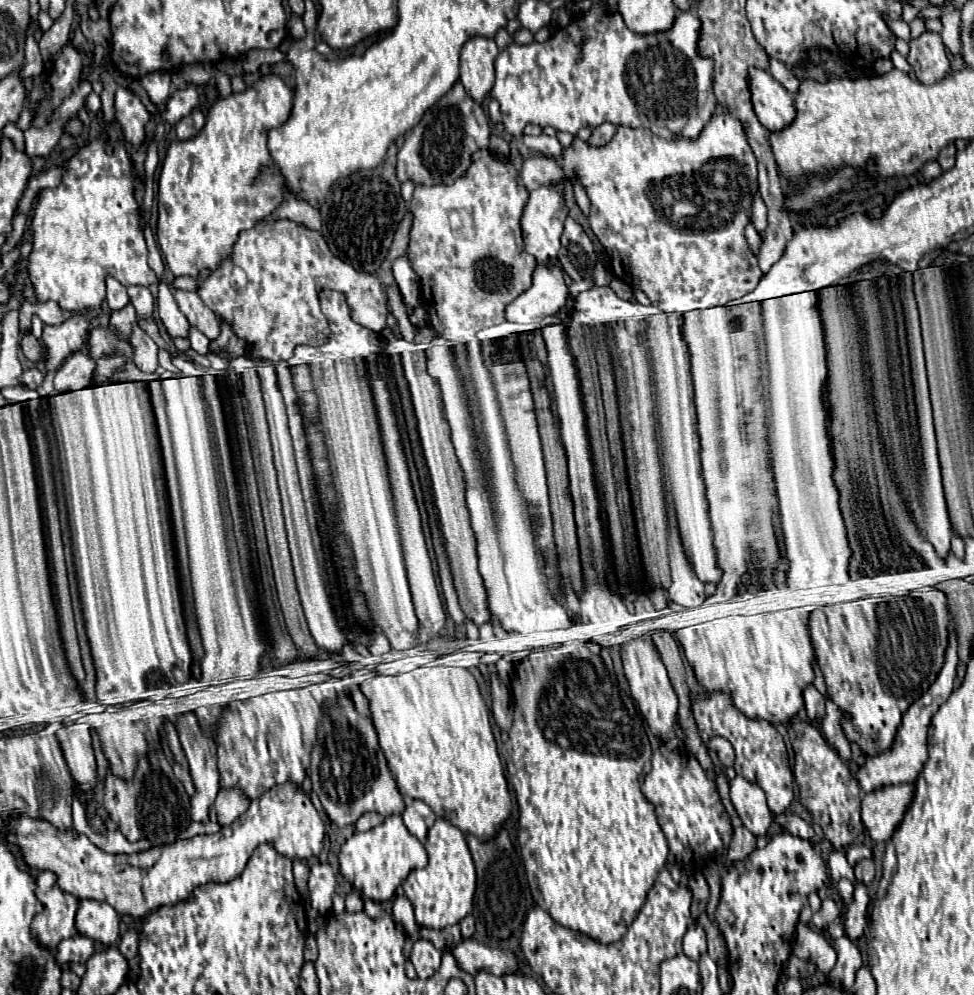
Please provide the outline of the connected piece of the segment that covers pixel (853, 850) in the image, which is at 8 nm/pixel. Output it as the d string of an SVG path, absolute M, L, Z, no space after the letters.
M864 844L852 845L846 852L846 857L849 864L854 867L861 859L873 858L873 851Z

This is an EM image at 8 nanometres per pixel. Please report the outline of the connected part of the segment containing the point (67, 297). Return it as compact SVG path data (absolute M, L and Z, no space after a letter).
M95 139L67 161L63 183L55 189L41 189L31 217L33 251L29 255L27 273L39 301L55 301L65 311L97 309L105 299L105 275L113 273L123 285L159 283L147 265L147 245L139 227L139 203L133 197L133 165L121 143L113 143L113 155L105 153L105 141Z

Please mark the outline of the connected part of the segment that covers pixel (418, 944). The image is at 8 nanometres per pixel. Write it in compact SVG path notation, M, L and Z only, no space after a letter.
M417 939L413 943L413 951L411 951L411 963L417 971L419 979L429 979L441 963L441 951L435 949L435 945L427 939Z

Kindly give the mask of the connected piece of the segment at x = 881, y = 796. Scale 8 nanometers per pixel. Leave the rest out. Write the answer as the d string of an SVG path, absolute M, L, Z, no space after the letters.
M909 783L887 785L865 795L861 803L861 823L873 841L891 839L895 827L901 823L915 787Z

